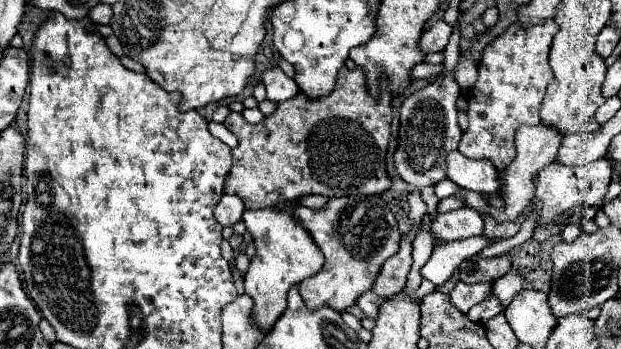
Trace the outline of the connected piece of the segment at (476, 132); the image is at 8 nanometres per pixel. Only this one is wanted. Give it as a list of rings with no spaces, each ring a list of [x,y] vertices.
[[[546,20],[522,28],[512,24],[502,36],[486,46],[478,64],[478,80],[468,98],[468,130],[462,132],[458,150],[468,158],[488,158],[498,170],[514,160],[514,134],[522,124],[540,122],[540,104],[546,86],[554,80],[548,52],[558,24]]]

